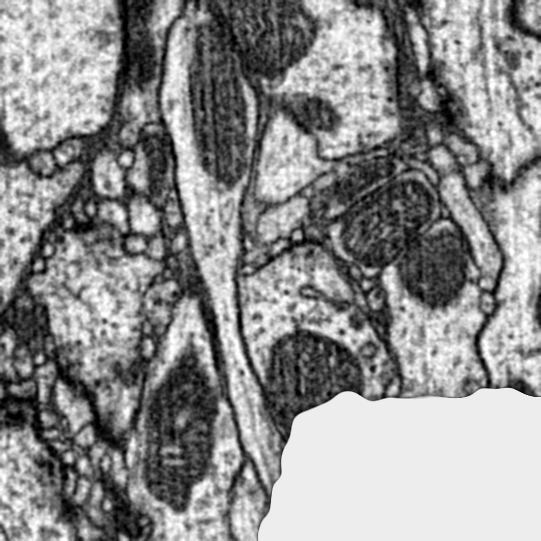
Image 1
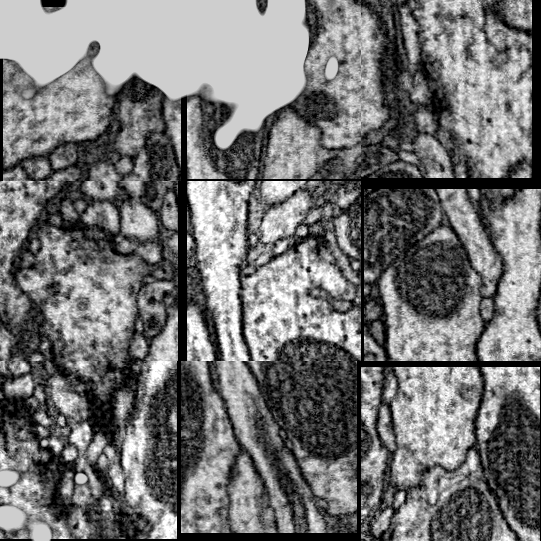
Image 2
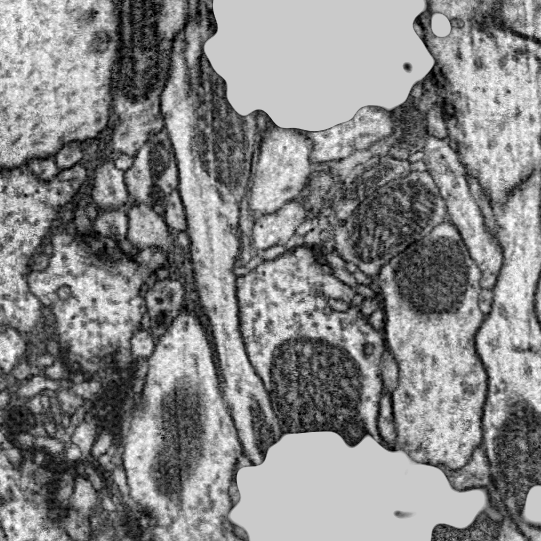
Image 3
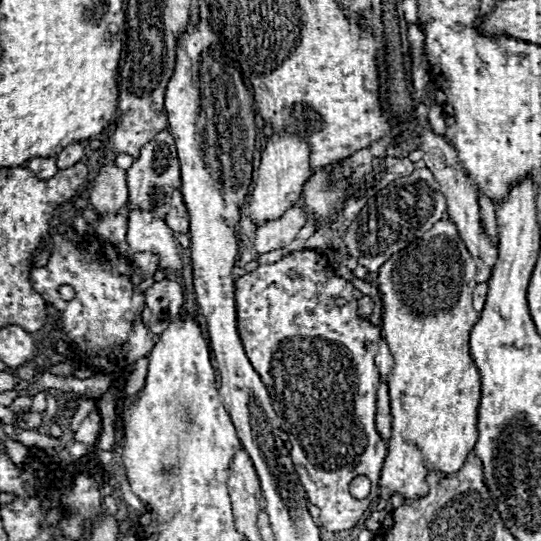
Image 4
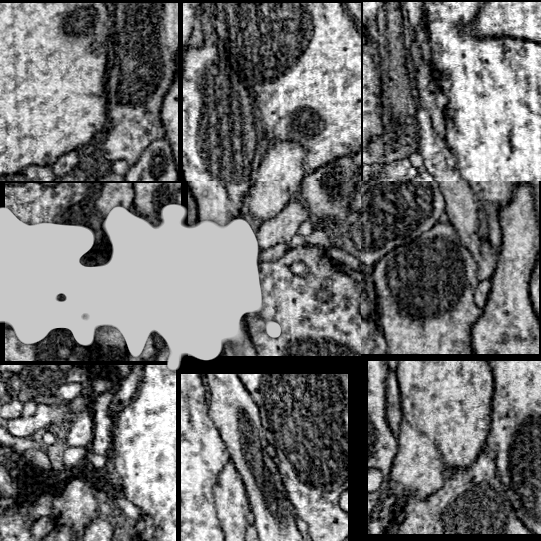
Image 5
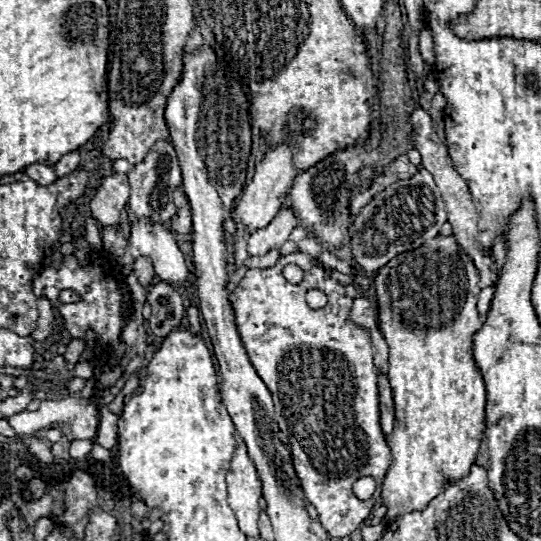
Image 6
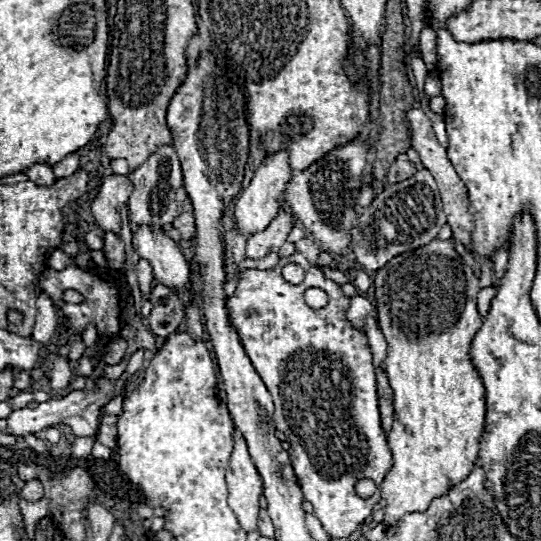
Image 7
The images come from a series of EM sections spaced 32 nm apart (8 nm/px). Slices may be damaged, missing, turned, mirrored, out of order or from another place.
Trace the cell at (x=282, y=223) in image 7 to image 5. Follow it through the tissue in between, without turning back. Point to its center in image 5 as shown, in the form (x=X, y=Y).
(x=279, y=231)

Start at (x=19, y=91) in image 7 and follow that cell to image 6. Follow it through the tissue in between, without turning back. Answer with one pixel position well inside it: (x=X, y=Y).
(x=37, y=73)

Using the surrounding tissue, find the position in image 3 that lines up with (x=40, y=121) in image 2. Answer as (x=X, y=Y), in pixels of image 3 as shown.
(x=42, y=117)

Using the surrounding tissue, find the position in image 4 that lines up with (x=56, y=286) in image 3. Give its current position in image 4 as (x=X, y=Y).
(x=57, y=284)

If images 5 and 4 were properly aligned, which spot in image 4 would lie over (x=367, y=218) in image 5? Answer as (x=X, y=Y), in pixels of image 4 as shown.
(x=373, y=224)

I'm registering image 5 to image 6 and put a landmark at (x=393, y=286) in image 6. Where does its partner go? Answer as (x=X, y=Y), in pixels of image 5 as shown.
(x=390, y=279)

